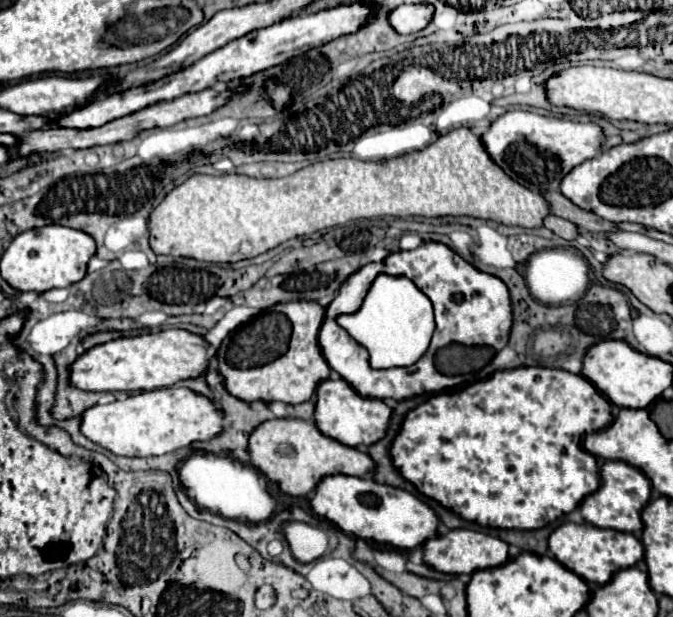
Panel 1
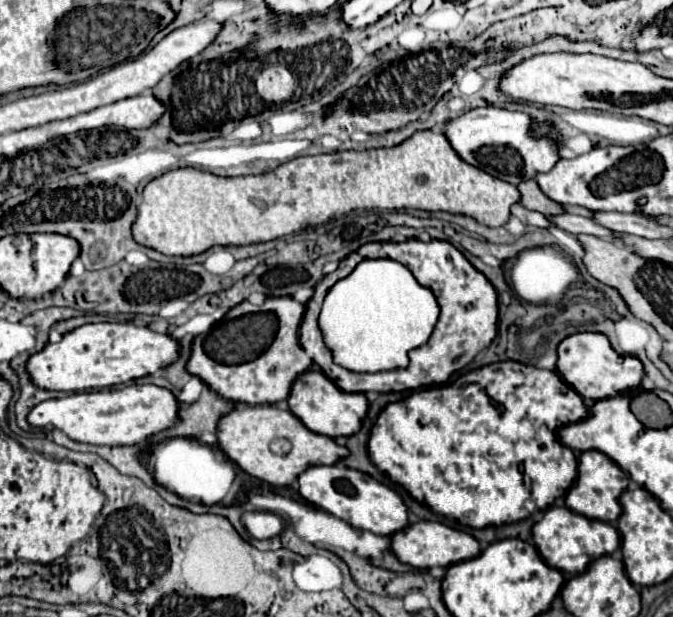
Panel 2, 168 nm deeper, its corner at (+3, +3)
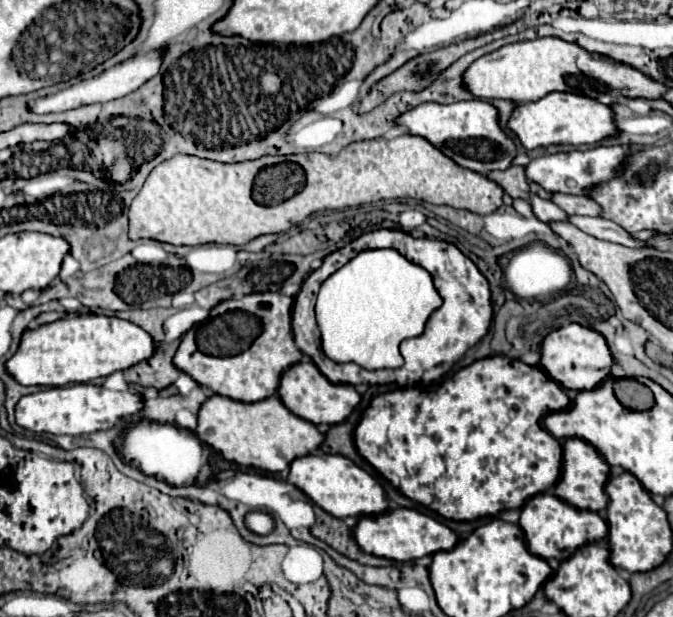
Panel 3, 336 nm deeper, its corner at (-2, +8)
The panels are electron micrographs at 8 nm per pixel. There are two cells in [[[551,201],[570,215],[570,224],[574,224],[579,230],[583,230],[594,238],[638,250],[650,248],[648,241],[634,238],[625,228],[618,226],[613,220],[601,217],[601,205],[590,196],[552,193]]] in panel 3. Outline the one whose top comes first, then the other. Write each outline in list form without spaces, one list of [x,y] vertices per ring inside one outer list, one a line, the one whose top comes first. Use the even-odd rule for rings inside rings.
[[[552,193],[551,201],[569,215],[589,217],[600,217],[602,215],[601,205],[590,196]]]
[[[570,215],[569,223],[574,224],[579,230],[586,232],[586,234],[590,234],[594,238],[606,240],[606,242],[613,242],[638,250],[650,248],[648,241],[634,238],[625,228],[618,226],[613,220],[608,220],[601,216],[589,217]]]

